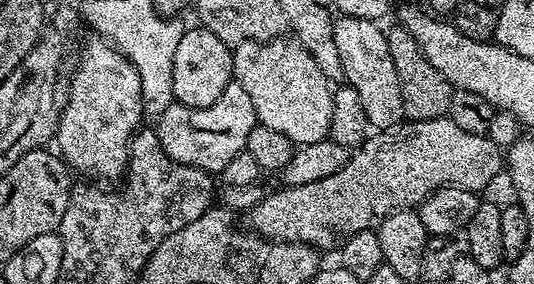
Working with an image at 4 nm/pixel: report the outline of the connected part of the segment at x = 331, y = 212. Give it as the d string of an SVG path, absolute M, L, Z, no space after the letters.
M446 116L431 120L406 120L395 128L383 128L367 135L359 148L353 149L344 170L336 170L320 182L308 186L279 187L279 192L263 195L262 201L248 212L249 227L265 240L282 240L285 244L308 244L311 248L325 250L341 245L352 234L377 229L388 214L405 208L417 209L431 194L441 188L463 188L481 193L504 172L504 152L493 144L489 135L468 134Z

